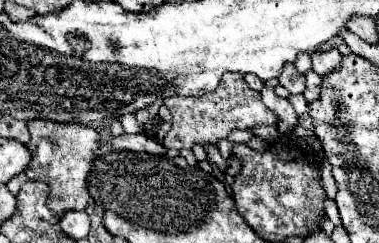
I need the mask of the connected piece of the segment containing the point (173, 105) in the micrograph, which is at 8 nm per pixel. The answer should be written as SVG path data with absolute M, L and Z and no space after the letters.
M226 72L214 92L208 92L206 96L172 96L166 98L166 108L172 114L172 128L164 136L162 144L166 148L182 150L188 148L192 150L194 144L200 144L208 148L210 144L218 146L220 140L228 138L232 130L248 130L258 124L276 124L278 118L264 106L260 100L260 92L248 88L246 80L242 74Z

